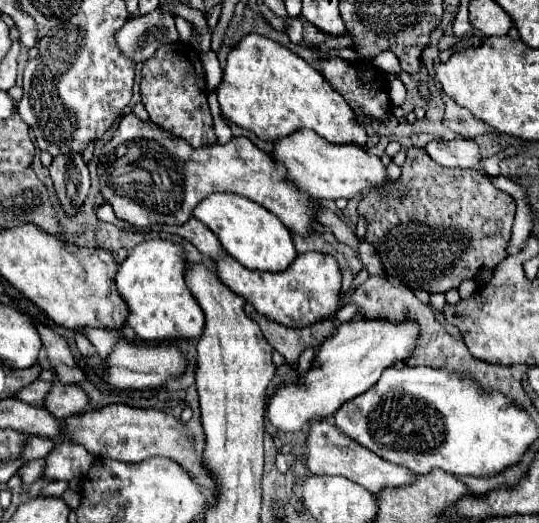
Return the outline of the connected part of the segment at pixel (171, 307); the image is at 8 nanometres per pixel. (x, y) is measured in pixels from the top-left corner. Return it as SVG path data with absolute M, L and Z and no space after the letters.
M147 240L137 244L127 260L119 266L115 276L117 290L129 308L127 326L143 342L175 342L193 338L197 340L205 326L203 310L185 286L185 256L181 246L169 240Z

